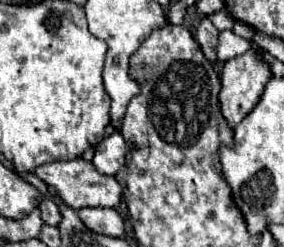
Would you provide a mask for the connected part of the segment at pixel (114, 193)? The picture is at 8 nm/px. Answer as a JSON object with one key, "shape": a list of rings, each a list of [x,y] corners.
{"shape":[[[83,158],[73,160],[73,162],[51,162],[51,164],[39,166],[35,170],[35,176],[41,178],[45,184],[53,186],[57,190],[57,194],[75,210],[85,208],[85,206],[111,206],[111,208],[115,208],[121,200],[119,182],[113,176],[97,172],[97,168]]]}

